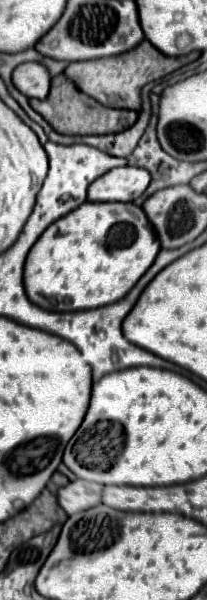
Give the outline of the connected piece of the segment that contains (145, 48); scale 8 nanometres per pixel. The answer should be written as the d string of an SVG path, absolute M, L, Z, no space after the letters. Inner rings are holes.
M142 41L142 45L138 45L138 49L132 49L130 53L122 53L118 57L104 57L104 59L94 59L94 61L70 63L66 67L64 75L68 79L72 79L82 93L94 97L96 101L100 101L106 107L138 111L142 107L142 101L140 101L142 87L150 81L156 81L156 79L180 69L186 61L188 61L186 57L176 57L176 59L166 57L152 43Z

